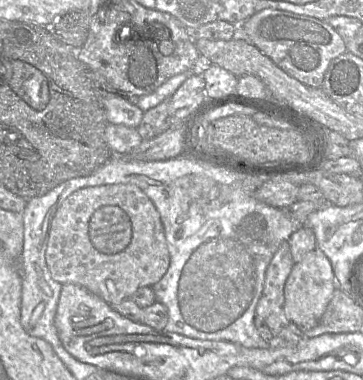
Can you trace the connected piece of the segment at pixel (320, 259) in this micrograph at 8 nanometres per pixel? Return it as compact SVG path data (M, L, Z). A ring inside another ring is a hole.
M317 249L307 253L300 262L294 263L284 286L285 311L290 322L303 331L315 327L337 288L329 259Z

